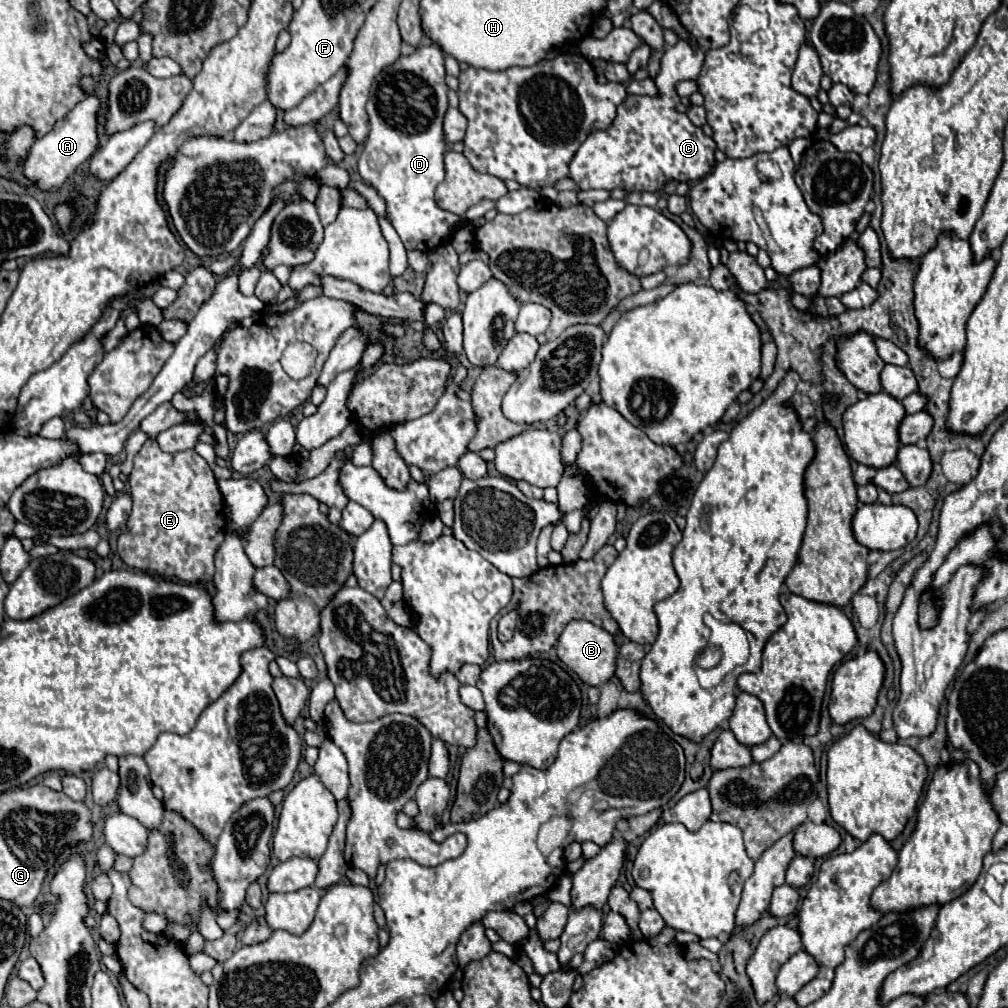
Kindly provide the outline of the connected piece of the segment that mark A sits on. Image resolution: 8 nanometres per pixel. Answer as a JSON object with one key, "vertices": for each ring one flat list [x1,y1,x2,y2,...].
{"vertices":[[88,94,62,120,58,120,46,136,36,140,36,144,30,150,30,156,24,162,26,178,30,178,40,190,56,190,82,162,88,162,92,154,98,150,98,132,96,132,98,110,100,110,98,96]]}

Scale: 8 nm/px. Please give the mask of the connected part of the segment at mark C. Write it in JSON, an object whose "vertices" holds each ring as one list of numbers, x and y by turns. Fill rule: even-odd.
{"vertices":[[680,40,678,44,666,48,660,60,660,74,654,78,660,98,648,96,628,96,620,106,618,114,608,130,592,132,586,142,580,146,576,156,570,162,570,178,582,188,604,188,604,190,660,190,666,182,696,182,704,178,712,166,716,144,700,128,696,128,688,116,676,114,674,106,680,102,680,96,674,90,674,84,680,80,694,80,700,74,704,64,704,52,700,46]]}

